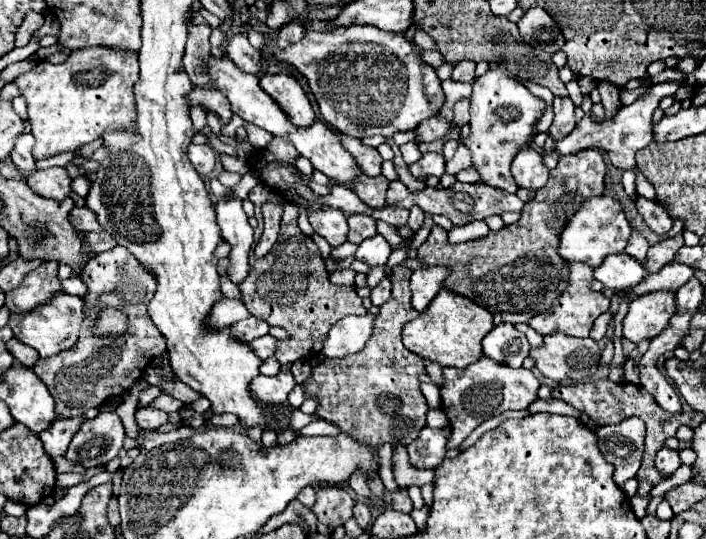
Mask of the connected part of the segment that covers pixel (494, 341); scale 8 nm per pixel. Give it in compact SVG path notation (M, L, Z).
M498 324L494 326L482 342L484 354L500 364L508 364L512 368L520 368L522 360L530 352L530 344L526 336L514 324Z

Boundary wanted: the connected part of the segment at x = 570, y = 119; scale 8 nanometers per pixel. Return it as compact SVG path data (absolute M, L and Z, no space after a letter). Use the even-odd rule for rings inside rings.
M554 96L554 102L552 102L552 110L554 110L554 120L552 120L552 126L550 126L550 136L554 140L560 140L562 136L566 136L568 132L574 130L576 126L576 116L574 116L574 102L566 96L566 98L560 98L560 96Z

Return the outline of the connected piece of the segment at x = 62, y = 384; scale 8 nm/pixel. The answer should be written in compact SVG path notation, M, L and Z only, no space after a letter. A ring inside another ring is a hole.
M114 246L92 258L84 272L82 280L88 286L86 318L82 322L80 340L70 348L52 358L40 358L34 366L36 376L48 386L52 398L56 398L56 414L62 418L78 416L104 404L106 400L124 394L134 382L138 382L146 366L160 354L166 352L164 336L156 332L152 318L148 316L148 302L154 296L156 276L144 268L126 248ZM112 306L124 316L128 316L128 332L124 336L94 336L92 326L100 308Z

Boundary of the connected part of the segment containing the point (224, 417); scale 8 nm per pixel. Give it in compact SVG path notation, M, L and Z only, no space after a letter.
M220 414L220 416L212 416L208 420L210 426L224 426L224 428L230 428L230 426L236 426L238 424L238 418L232 416L232 414Z

